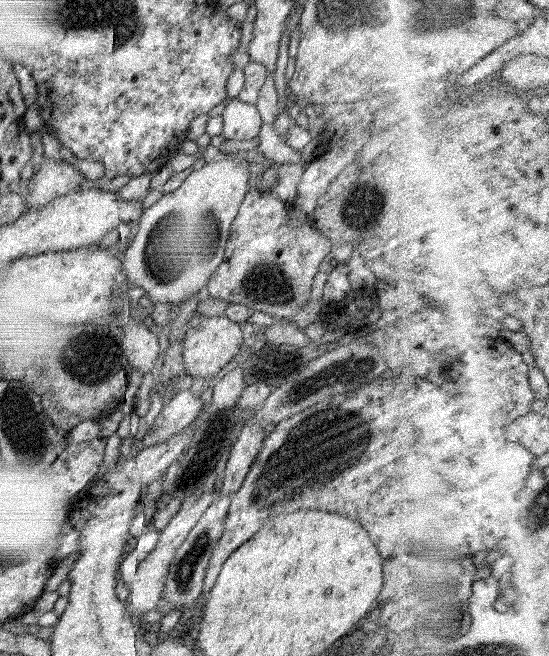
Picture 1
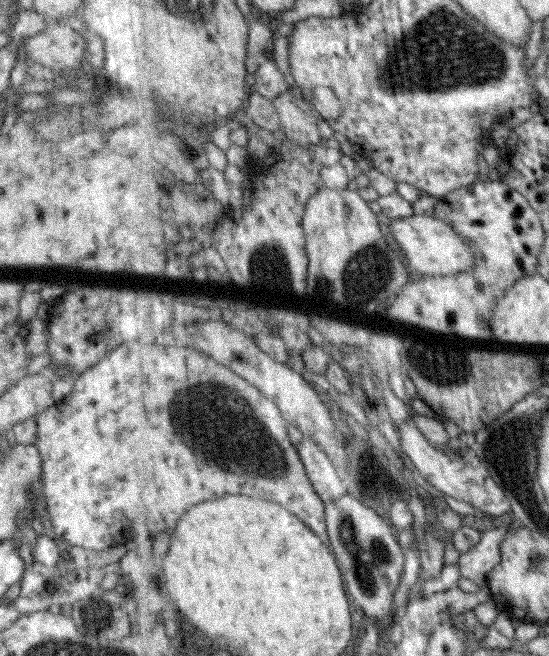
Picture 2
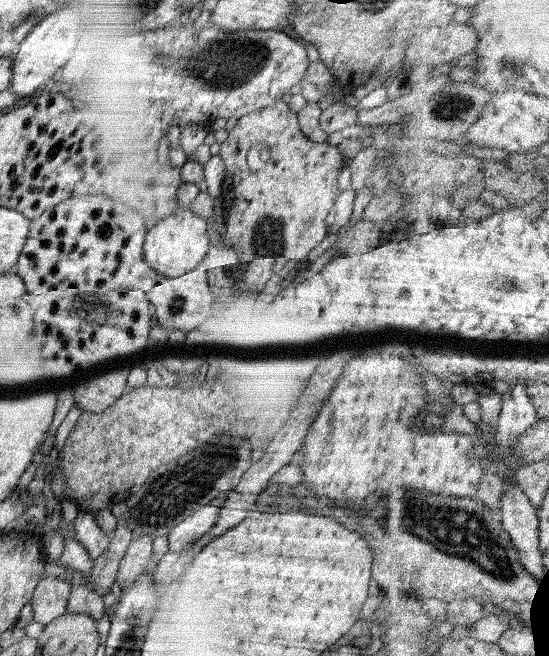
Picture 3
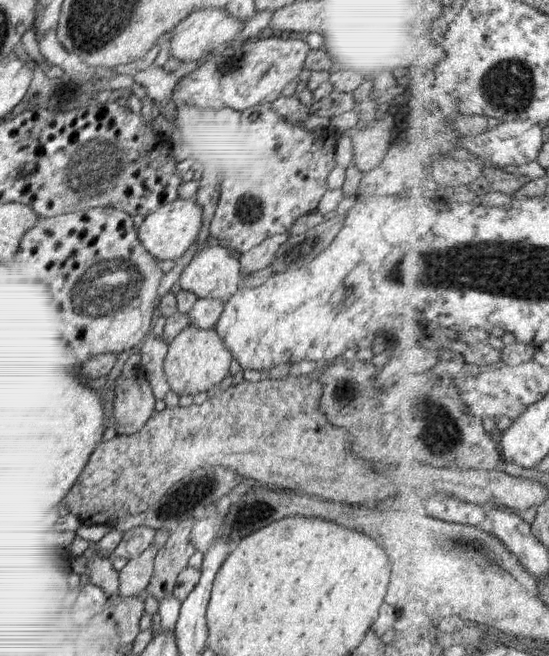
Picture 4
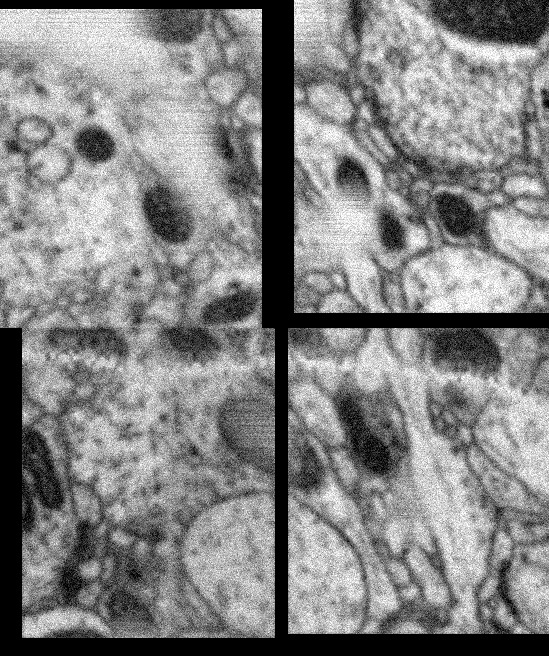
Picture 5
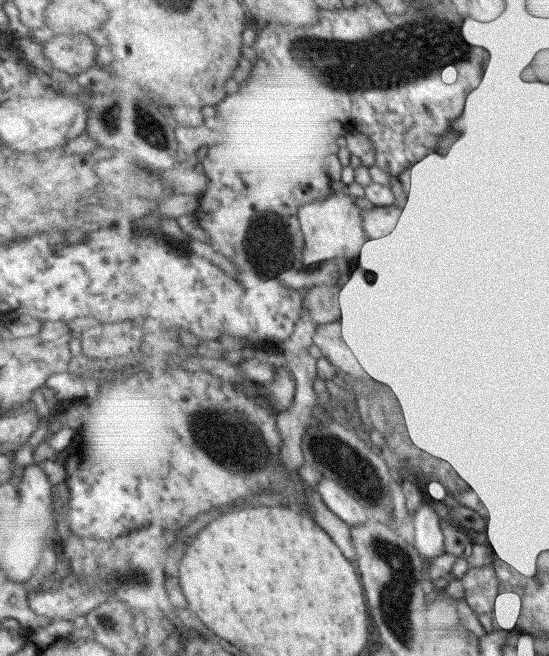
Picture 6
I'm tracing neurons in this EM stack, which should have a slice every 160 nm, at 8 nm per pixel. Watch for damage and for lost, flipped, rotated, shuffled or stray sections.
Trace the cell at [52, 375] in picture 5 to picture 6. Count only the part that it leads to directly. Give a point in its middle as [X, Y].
[14, 429]

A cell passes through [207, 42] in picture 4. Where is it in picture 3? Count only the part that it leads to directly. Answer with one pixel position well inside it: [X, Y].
[238, 10]

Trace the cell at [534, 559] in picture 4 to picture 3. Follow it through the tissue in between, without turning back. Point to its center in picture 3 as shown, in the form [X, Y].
[522, 523]

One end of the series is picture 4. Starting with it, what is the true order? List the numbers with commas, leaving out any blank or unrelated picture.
4, 3, 6, 2, 1, 5

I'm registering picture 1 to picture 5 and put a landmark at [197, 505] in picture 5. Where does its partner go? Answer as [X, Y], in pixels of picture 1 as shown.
[373, 519]

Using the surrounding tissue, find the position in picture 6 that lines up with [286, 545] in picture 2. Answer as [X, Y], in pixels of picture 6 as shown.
[303, 552]

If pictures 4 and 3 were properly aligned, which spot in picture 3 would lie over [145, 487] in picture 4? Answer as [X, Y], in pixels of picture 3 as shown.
[114, 479]

